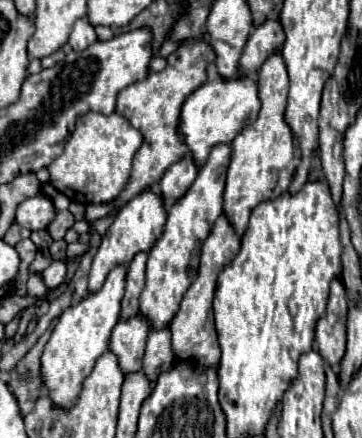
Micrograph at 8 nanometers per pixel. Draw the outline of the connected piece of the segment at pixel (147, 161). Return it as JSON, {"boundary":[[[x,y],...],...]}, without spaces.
{"boundary":[[[187,40],[181,42],[179,50],[167,56],[167,68],[161,72],[151,72],[145,80],[133,82],[131,86],[123,88],[117,96],[117,114],[123,114],[127,120],[131,120],[131,126],[137,128],[143,134],[143,146],[135,154],[133,160],[133,170],[131,170],[131,180],[123,188],[117,200],[109,204],[91,204],[85,210],[87,222],[93,222],[97,218],[109,216],[111,212],[117,212],[123,204],[127,204],[131,198],[141,194],[143,190],[149,190],[155,182],[159,182],[165,174],[165,170],[179,162],[185,154],[189,154],[187,146],[183,144],[183,138],[177,134],[177,124],[179,124],[179,114],[185,98],[197,90],[205,80],[207,80],[207,66],[213,62],[215,54],[207,42],[197,42],[197,40]]]}

